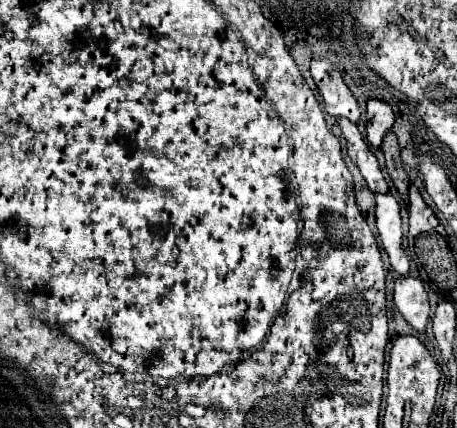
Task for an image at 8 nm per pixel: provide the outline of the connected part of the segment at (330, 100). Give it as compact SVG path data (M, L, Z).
M314 58L310 64L310 74L322 96L322 106L332 116L344 116L352 122L360 118L360 108L352 92L342 80L342 74L324 58Z

